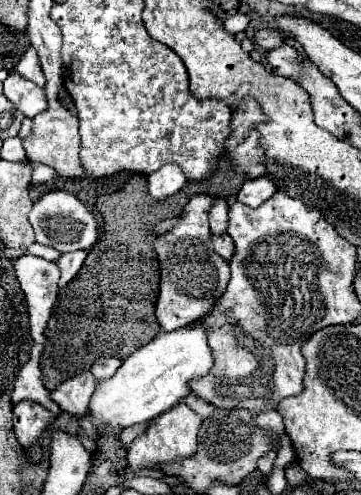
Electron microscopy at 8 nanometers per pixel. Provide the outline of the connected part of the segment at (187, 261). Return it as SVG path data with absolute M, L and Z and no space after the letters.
M194 195L182 213L178 225L160 235L154 249L160 259L160 293L156 301L156 319L164 331L174 331L196 323L220 299L230 281L230 265L212 247L212 231L208 225L208 213L214 205L212 195Z

